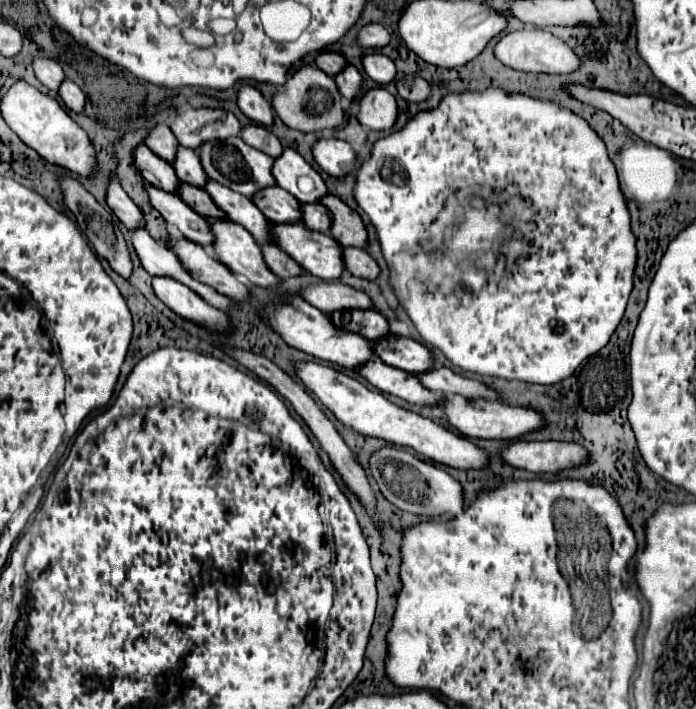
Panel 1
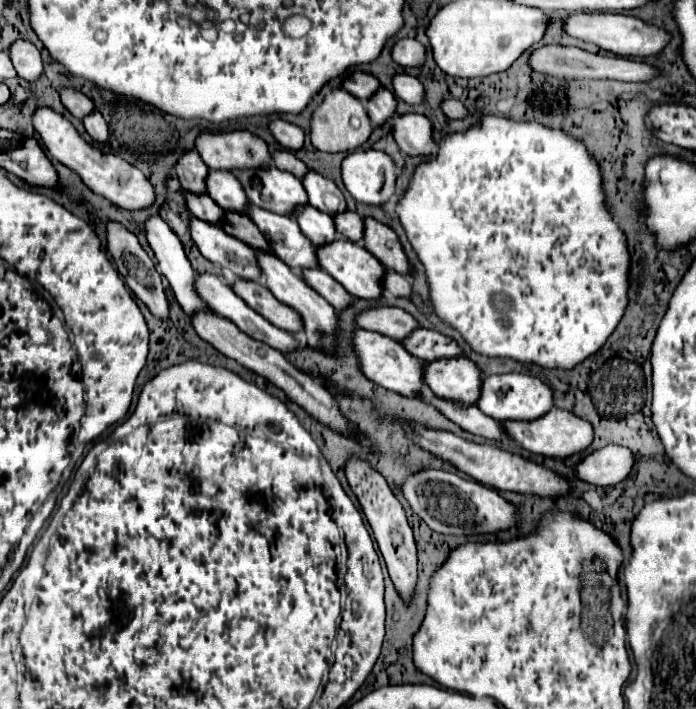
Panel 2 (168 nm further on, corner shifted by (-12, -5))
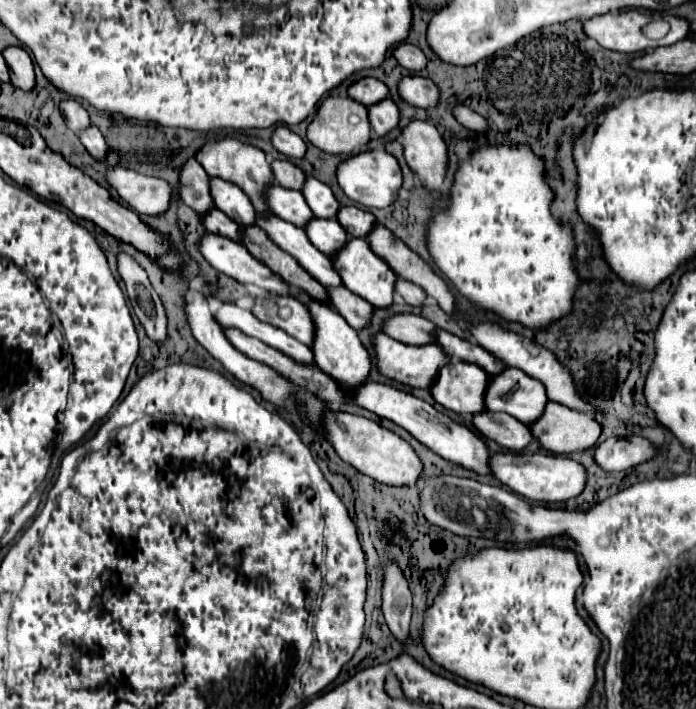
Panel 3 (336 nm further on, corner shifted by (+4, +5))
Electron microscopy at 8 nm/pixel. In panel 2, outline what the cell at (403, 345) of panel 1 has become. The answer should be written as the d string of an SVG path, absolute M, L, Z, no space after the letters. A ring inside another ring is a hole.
M464 356L454 360L434 360L424 366L424 382L440 398L476 404L480 396L482 372Z

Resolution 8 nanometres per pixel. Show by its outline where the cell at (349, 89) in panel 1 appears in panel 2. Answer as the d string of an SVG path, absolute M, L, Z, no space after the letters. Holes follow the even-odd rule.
M380 88L380 92L374 92L374 96L368 100L362 100L362 104L374 126L384 124L396 110L396 98L386 88Z

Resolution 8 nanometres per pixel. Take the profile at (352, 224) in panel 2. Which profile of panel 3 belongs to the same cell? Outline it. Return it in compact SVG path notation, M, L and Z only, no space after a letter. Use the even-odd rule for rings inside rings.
M356 206L340 208L338 222L344 226L344 230L352 238L366 238L370 234L370 230L378 224L378 220L376 220L374 214L370 214L368 210L356 208Z

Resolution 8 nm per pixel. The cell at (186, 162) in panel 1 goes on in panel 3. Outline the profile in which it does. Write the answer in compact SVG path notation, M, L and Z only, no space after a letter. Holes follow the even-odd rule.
M212 178L210 180L210 188L212 188L212 196L216 206L234 222L238 222L240 226L252 226L256 224L256 214L254 214L254 206L250 202L250 198L232 182L220 180L220 178Z

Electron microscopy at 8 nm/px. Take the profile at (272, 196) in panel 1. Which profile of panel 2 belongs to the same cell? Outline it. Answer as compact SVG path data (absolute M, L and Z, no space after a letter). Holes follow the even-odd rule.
M310 204L296 206L292 216L300 224L304 236L308 236L308 240L312 240L314 246L328 244L336 238L332 216L324 216L324 212L316 212L316 208L312 208Z

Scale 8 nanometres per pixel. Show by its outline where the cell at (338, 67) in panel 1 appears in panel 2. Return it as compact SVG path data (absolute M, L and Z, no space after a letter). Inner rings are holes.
M352 72L342 78L342 88L360 100L366 100L380 88L380 82L368 72Z

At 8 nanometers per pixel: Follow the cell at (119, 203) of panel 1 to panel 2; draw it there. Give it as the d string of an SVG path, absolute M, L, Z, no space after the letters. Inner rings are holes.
M150 216L144 222L146 240L158 260L158 268L162 276L170 282L178 304L184 308L186 314L194 314L196 310L208 310L208 306L198 298L198 294L192 288L194 282L194 270L184 254L182 242L178 236L170 230L170 226L158 216Z

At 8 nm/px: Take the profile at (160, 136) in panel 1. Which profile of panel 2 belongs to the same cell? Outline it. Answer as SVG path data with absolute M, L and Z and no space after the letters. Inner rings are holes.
M186 150L178 162L174 164L174 170L178 174L178 180L184 190L188 192L206 192L204 178L208 174L208 166L202 162L200 154L196 150Z

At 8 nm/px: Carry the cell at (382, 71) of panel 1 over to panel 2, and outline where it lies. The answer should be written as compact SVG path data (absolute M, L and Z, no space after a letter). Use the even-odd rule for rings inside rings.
M394 74L392 86L394 86L394 94L408 104L420 104L424 100L424 86L416 76Z

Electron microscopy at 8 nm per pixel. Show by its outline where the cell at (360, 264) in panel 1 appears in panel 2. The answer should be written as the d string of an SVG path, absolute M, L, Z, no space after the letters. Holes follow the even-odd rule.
M384 268L382 286L384 286L386 292L390 292L390 294L394 294L394 296L406 296L406 298L410 296L410 282L408 282L402 274L398 274L398 272L394 272L394 270Z

